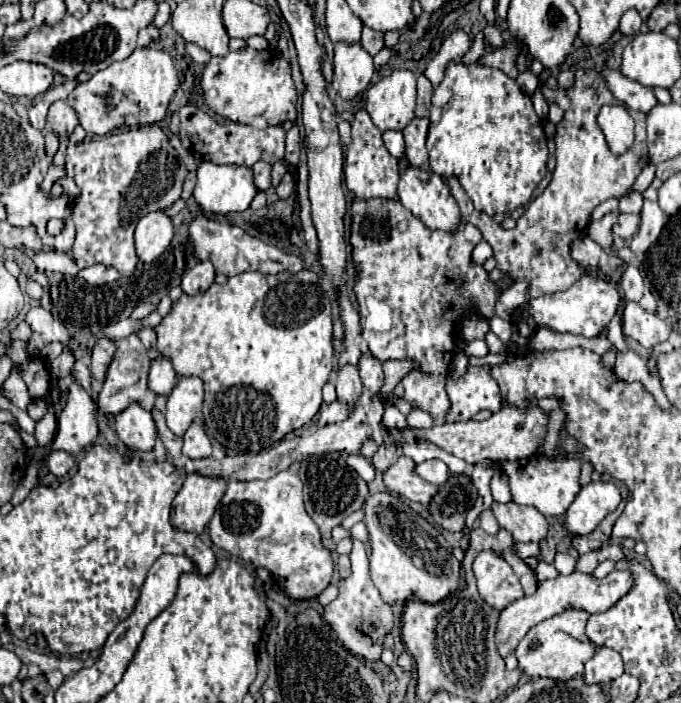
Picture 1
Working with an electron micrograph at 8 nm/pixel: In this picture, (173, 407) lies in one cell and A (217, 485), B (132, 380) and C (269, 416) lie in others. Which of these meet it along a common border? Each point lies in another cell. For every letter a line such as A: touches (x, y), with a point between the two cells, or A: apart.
A: apart
B: apart
C: touches (202, 388)

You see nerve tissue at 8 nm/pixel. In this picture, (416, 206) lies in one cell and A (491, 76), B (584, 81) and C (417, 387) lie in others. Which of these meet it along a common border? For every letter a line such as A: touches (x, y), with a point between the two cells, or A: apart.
A: touches (437, 174)
B: touches (455, 199)
C: touches (423, 222)

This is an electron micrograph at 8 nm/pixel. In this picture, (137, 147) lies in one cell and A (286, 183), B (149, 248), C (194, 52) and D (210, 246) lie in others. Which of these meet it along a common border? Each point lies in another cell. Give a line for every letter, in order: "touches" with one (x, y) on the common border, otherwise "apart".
A: apart
B: touches (135, 228)
C: apart
D: apart

